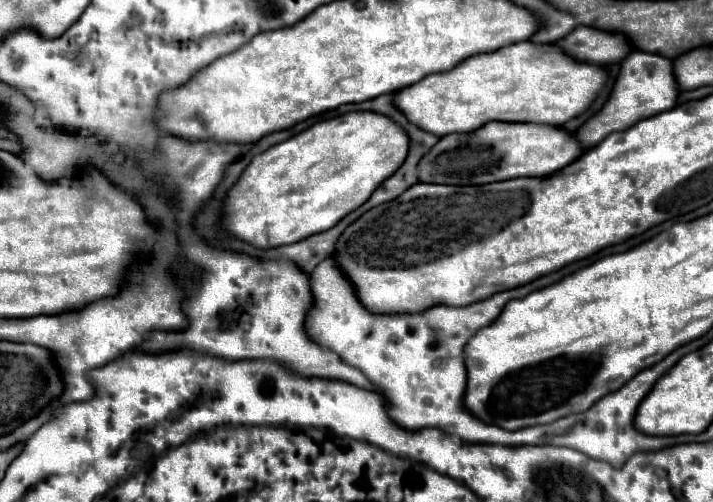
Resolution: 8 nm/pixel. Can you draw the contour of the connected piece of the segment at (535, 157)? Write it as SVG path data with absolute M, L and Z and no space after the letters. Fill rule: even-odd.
M491 121L473 133L453 133L441 137L437 145L421 157L419 181L445 185L483 185L515 177L547 177L577 159L583 149L565 133L549 125L513 125Z

